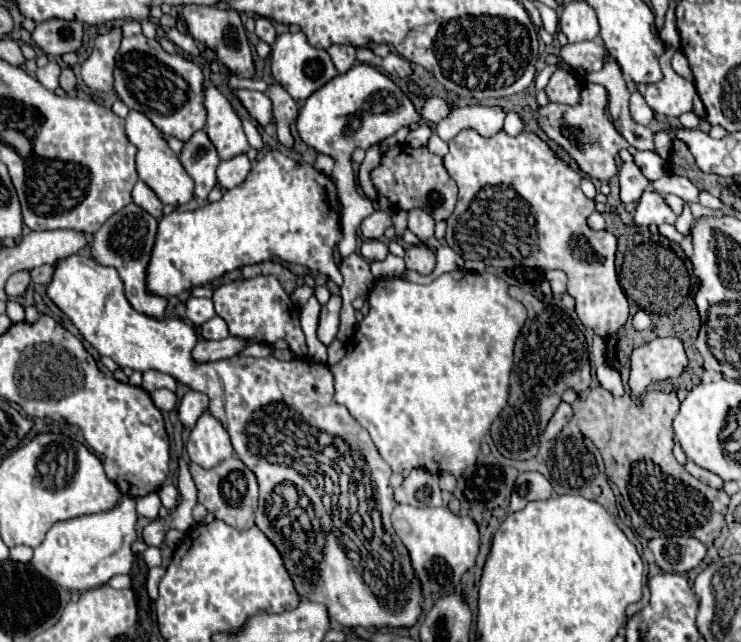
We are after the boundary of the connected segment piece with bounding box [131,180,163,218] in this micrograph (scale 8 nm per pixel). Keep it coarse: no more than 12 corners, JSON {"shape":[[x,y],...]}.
{"shape":[[135,184],[131,198],[151,216],[163,216],[163,204],[155,192],[143,184]]}

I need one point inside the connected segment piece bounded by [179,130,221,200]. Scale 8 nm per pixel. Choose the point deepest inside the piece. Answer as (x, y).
(199, 158)

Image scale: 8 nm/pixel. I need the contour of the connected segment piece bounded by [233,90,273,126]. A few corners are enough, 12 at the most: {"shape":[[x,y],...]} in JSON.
{"shape":[[233,90],[247,112],[267,126],[271,100],[263,92]]}

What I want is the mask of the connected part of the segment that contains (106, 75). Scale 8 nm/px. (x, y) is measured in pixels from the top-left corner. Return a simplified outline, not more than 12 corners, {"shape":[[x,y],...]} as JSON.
{"shape":[[121,32],[99,34],[81,78],[93,92],[113,90]]}

